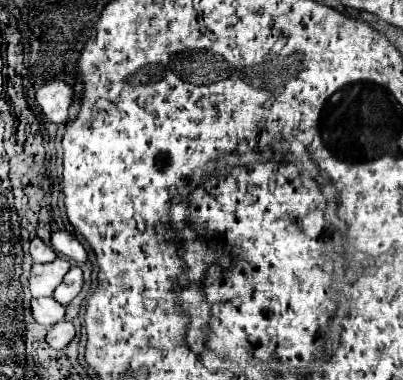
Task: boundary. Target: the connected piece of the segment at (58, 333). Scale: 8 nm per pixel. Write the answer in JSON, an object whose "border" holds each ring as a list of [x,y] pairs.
{"border":[[[67,320],[59,322],[57,326],[51,326],[47,336],[45,336],[47,344],[51,348],[55,348],[55,350],[63,350],[65,346],[71,344],[73,338],[75,338],[75,326],[71,322],[67,322]]]}

